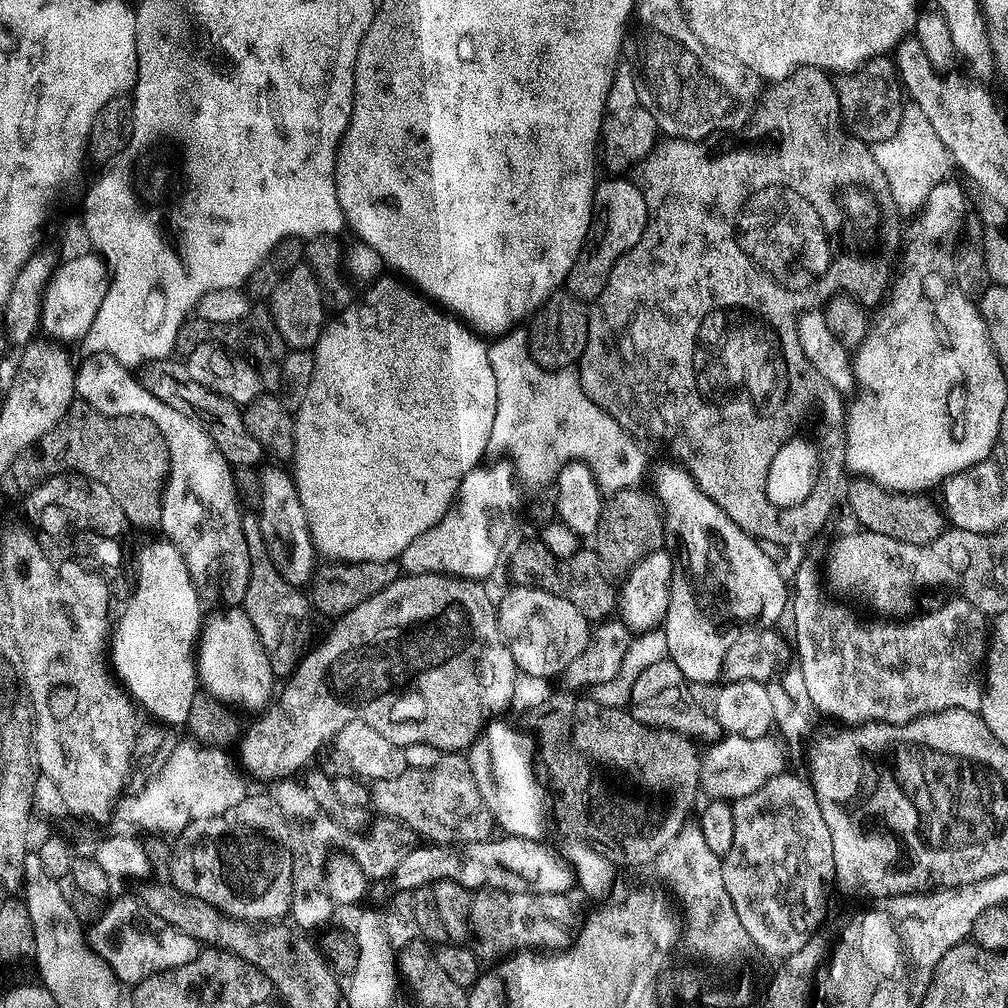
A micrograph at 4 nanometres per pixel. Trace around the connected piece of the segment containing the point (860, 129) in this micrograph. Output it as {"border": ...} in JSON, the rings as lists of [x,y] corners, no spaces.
{"border":[[[876,56],[873,60],[867,60],[861,68],[843,73],[835,81],[835,86],[840,116],[853,136],[869,146],[886,142],[886,138],[894,138],[898,122],[902,122],[902,110],[906,103],[906,93],[900,83],[900,73],[896,71],[895,59]]]}

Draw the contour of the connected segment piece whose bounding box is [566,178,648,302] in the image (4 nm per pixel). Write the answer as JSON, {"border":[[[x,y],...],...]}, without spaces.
{"border":[[[632,178],[601,179],[596,186],[592,199],[594,215],[592,227],[588,229],[588,241],[578,254],[574,266],[566,281],[566,288],[579,300],[591,302],[598,294],[602,294],[602,286],[606,286],[606,278],[610,278],[610,270],[622,254],[626,254],[642,238],[648,221],[646,198],[640,185]]]}

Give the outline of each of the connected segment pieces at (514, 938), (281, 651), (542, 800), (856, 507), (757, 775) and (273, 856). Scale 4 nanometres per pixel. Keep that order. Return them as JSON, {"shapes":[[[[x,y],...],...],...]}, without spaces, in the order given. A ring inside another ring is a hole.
{"shapes":[[[[494,887],[480,888],[472,898],[472,936],[480,943],[481,957],[507,958],[521,950],[564,950],[573,943],[572,931],[576,932],[578,925],[571,895],[533,890],[507,892]]],[[[248,514],[242,519],[242,530],[246,538],[246,546],[250,550],[250,586],[246,586],[246,598],[242,605],[244,612],[253,623],[258,638],[261,639],[276,678],[287,678],[292,675],[301,656],[309,647],[308,639],[312,636],[312,616],[314,609],[309,597],[301,589],[295,588],[274,566],[270,554],[266,550],[266,542],[262,538],[259,519]]],[[[491,721],[477,737],[469,749],[468,764],[471,766],[476,783],[478,783],[478,790],[482,793],[483,801],[491,810],[493,821],[499,827],[501,825],[507,835],[534,840],[541,839],[546,822],[548,823],[548,792],[539,773],[536,774],[534,770],[534,766],[536,767],[536,742],[529,733],[526,735],[502,721]]],[[[863,478],[852,483],[854,484],[850,488],[850,508],[865,531],[886,534],[890,538],[915,544],[925,544],[940,536],[942,508],[939,503],[936,505],[928,497],[931,495],[889,492],[887,488],[878,487],[871,480]]],[[[725,735],[709,743],[707,748],[700,758],[700,792],[714,800],[733,802],[748,794],[754,794],[768,779],[786,768],[783,750],[768,736],[742,738]]],[[[245,795],[244,800],[238,802],[238,806],[226,810],[226,814],[218,814],[214,818],[202,818],[198,822],[186,826],[178,833],[175,840],[176,845],[172,848],[170,867],[172,869],[171,883],[175,884],[178,890],[182,890],[194,898],[202,898],[202,902],[214,906],[219,912],[224,913],[225,916],[230,916],[243,922],[257,922],[256,920],[266,920],[262,922],[276,922],[284,918],[284,916],[287,917],[289,915],[292,906],[292,842],[288,827],[284,821],[284,815],[279,812],[274,801],[267,795]]]]}

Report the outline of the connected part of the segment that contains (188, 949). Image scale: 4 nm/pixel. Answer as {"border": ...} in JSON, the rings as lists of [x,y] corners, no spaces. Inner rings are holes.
{"border":[[[135,895],[122,896],[116,899],[109,907],[107,905],[99,919],[93,921],[86,935],[88,937],[88,944],[93,952],[98,953],[114,970],[121,983],[128,986],[134,986],[138,981],[145,980],[146,977],[152,976],[155,972],[177,968],[192,962],[202,950],[198,938],[188,935],[185,931],[178,930],[176,926],[172,926],[165,919],[151,913],[141,903],[139,897]]]}

